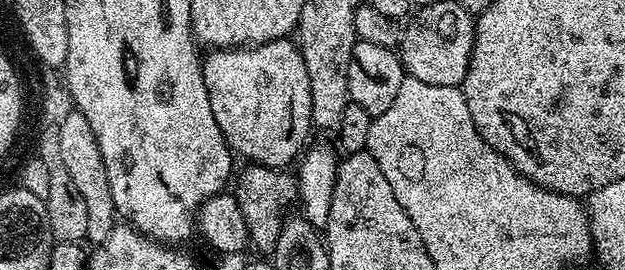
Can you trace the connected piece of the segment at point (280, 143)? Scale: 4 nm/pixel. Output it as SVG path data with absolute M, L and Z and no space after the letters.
M283 37L274 42L261 42L258 46L213 48L204 55L201 71L207 84L207 96L211 100L211 112L215 112L215 124L219 124L225 143L234 155L241 157L242 154L249 158L245 160L259 166L285 168L290 165L289 161L292 163L306 149L310 141L309 130L314 129L311 80L296 41Z

